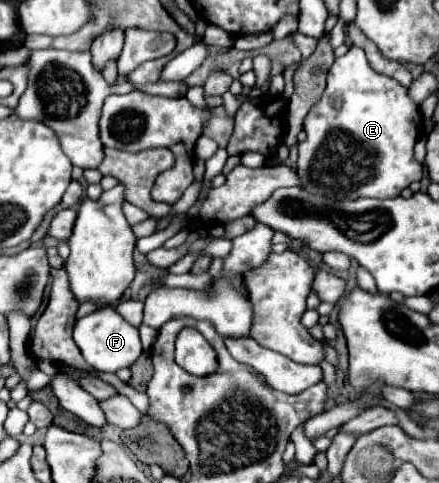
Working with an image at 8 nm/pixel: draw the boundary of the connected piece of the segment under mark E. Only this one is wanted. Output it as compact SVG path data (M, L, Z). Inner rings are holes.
M350 48L342 58L336 58L328 72L328 86L322 98L310 108L304 118L306 140L298 144L298 178L304 190L312 194L338 194L332 198L362 198L362 196L398 196L412 182L422 178L422 164L414 160L414 144L422 134L420 108L408 98L406 88L394 78L374 72L360 48Z

